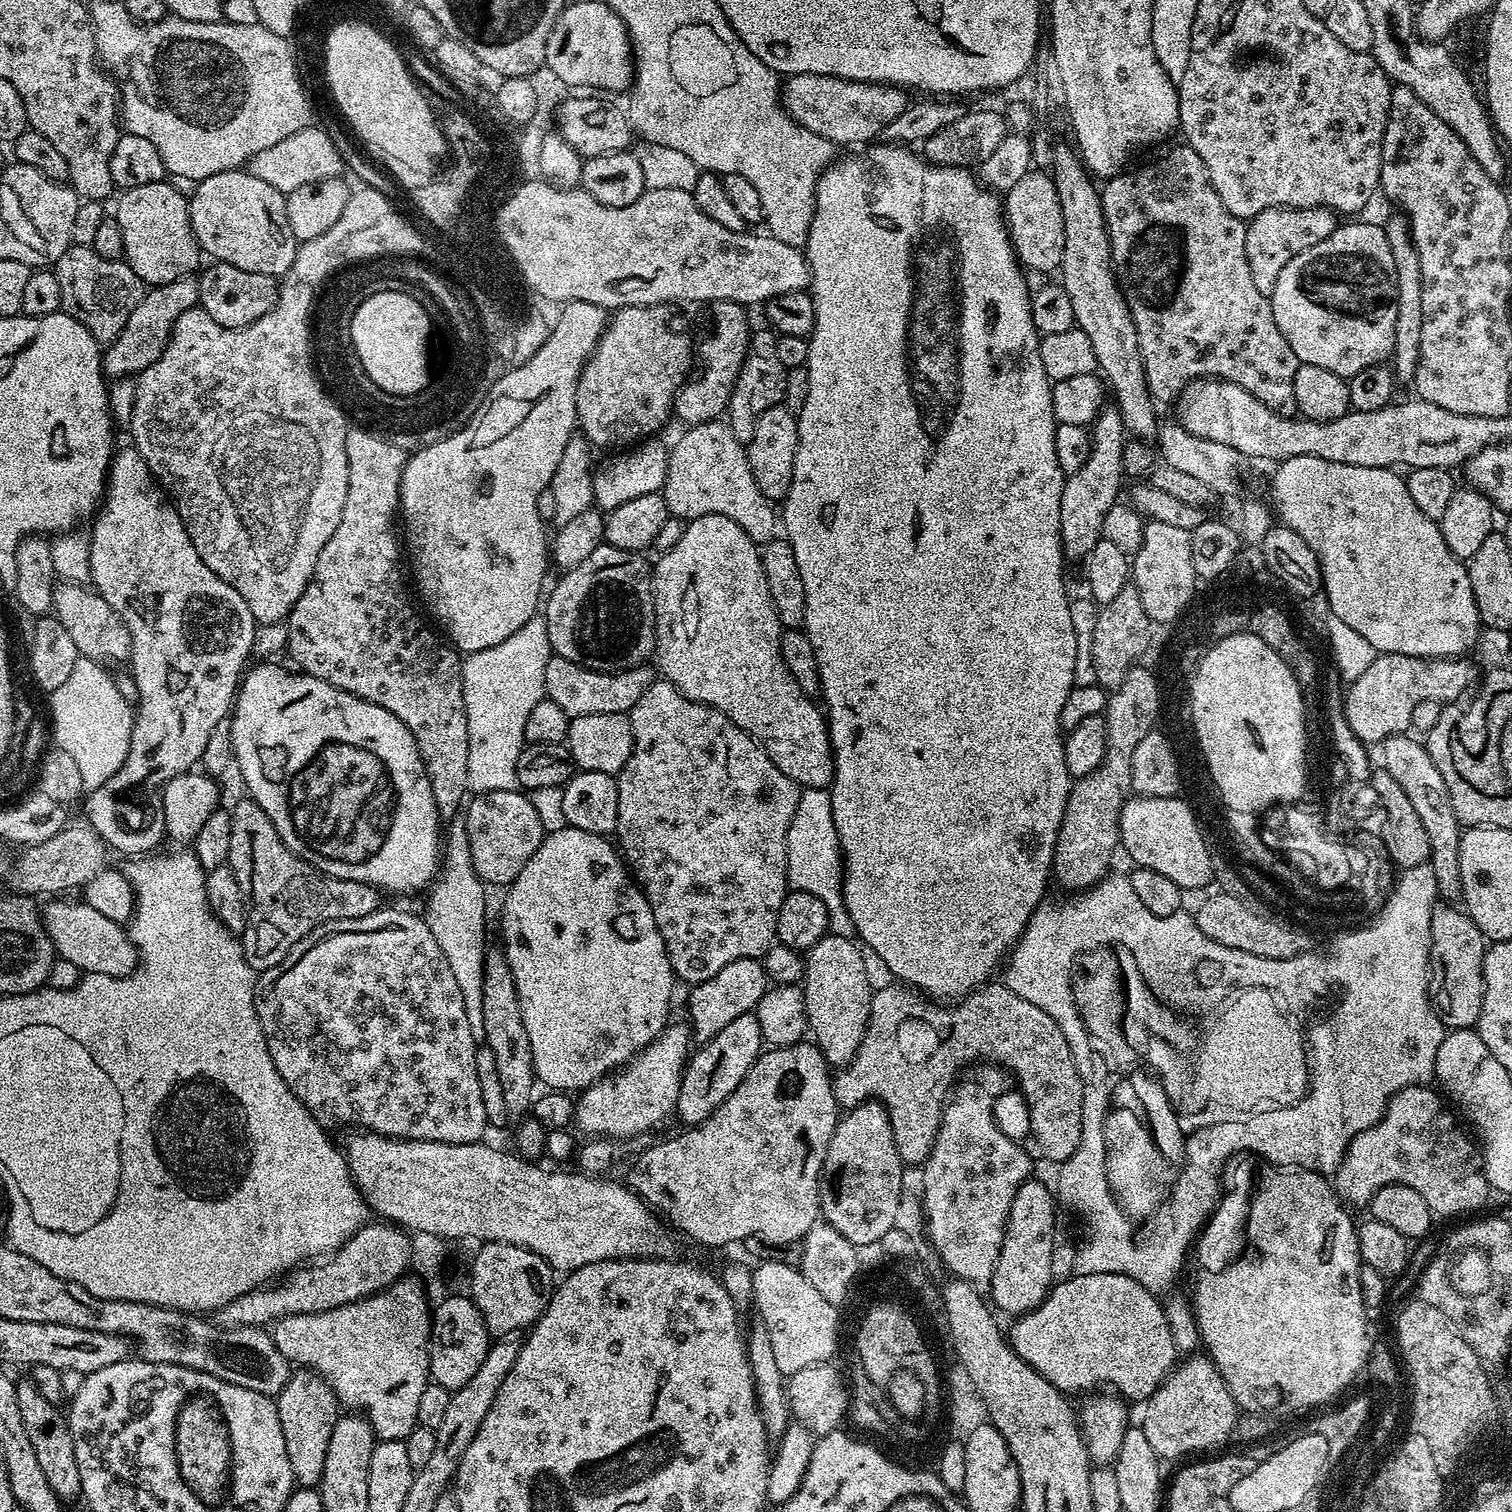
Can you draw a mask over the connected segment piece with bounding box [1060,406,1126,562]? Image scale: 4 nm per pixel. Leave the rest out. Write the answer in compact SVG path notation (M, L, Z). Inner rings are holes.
M1115 406L1105 407L1090 428L1090 449L1086 466L1064 481L1060 537L1069 561L1083 561L1102 539L1102 521L1120 499L1120 483L1126 480L1122 470L1122 446L1126 439L1124 422Z

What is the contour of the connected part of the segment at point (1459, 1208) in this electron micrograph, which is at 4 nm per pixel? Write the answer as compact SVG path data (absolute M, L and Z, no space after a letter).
M1412 1084L1408 1088L1398 1090L1398 1094L1388 1099L1388 1105L1380 1121L1370 1126L1370 1130L1362 1130L1352 1139L1334 1173L1336 1195L1345 1205L1371 1205L1374 1194L1378 1194L1382 1186L1401 1184L1410 1186L1410 1190L1417 1194L1422 1194L1422 1198L1426 1198L1426 1206L1430 1206L1430 1210L1437 1217L1460 1216L1463 1212L1479 1213L1476 1211L1487 1202L1490 1195L1488 1179L1484 1173L1484 1158L1480 1155L1473 1137L1468 1137L1460 1129L1461 1121L1452 1117L1453 1109L1445 1103L1441 1093L1431 1092L1430 1089L1431 1087L1423 1084Z

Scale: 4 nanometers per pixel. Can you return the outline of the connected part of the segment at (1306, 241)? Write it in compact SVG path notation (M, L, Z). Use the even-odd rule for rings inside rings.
M1271 208L1262 210L1262 214L1247 221L1246 227L1250 278L1254 278L1254 286L1258 286L1264 296L1271 297L1278 274L1282 274L1286 262L1290 262L1290 258L1298 258L1302 250L1310 250L1310 246L1318 246L1318 242L1330 238L1338 227L1338 216L1330 208Z

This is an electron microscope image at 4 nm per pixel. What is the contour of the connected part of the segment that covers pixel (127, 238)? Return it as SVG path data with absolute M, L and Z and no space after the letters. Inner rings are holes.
M159 180L146 186L123 189L114 212L114 218L122 230L124 260L148 286L174 282L195 273L196 263L202 260L188 213L189 197L185 193L183 196L174 185L168 183Z

